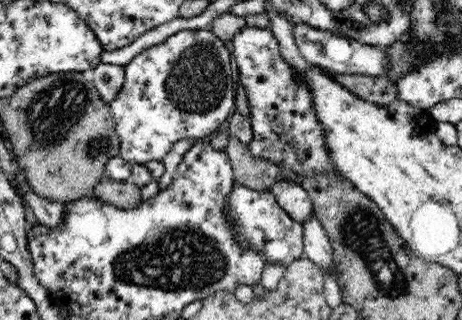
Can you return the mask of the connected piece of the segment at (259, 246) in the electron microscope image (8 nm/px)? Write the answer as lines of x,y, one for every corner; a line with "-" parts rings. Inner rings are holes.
234,186
226,201
227,217
235,223
235,238
241,247
251,247
266,263
288,267
304,253
304,230
276,202
271,192
258,192
246,186

